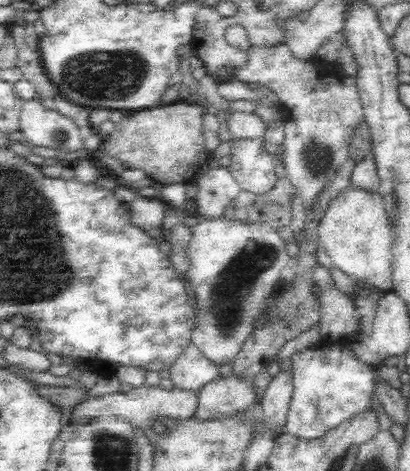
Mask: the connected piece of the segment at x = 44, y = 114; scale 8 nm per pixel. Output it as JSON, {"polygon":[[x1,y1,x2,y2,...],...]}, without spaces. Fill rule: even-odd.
{"polygon":[[37,98,23,101,19,130,31,145,63,146,73,151,84,148,77,125,59,110,45,108]]}

